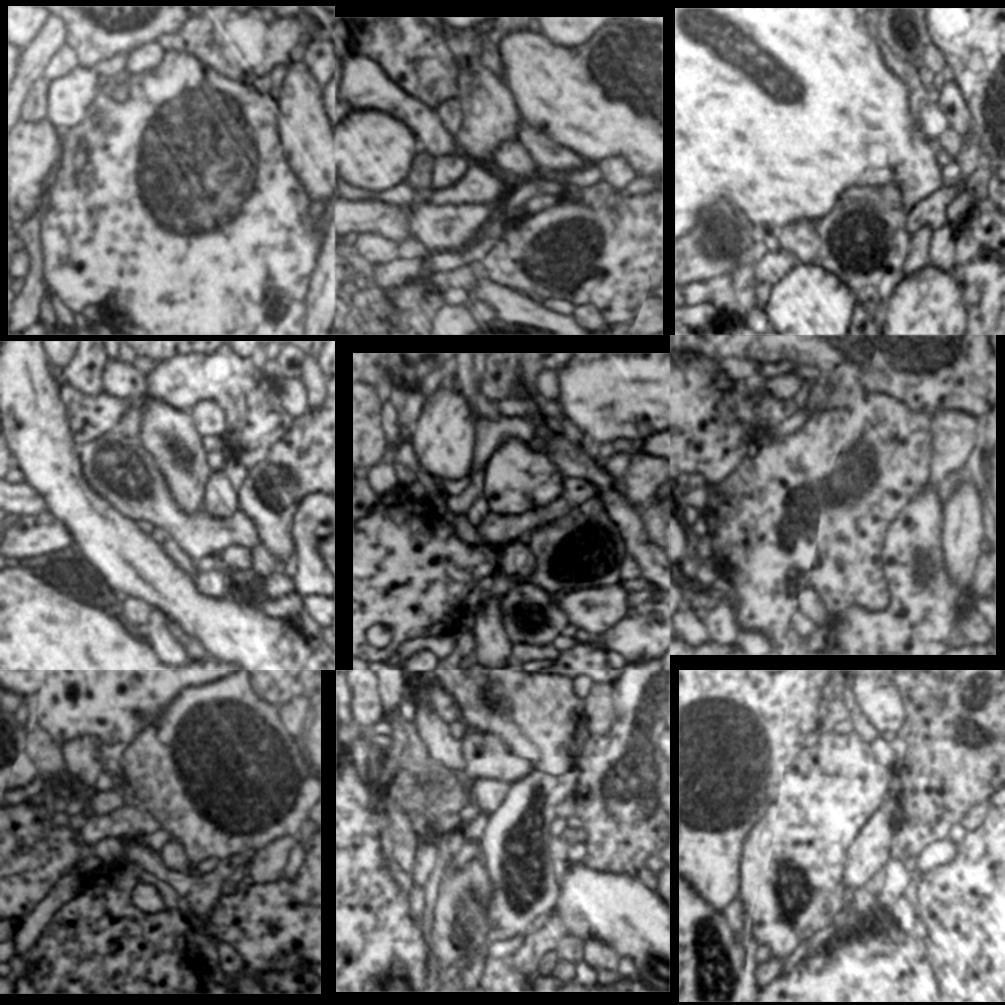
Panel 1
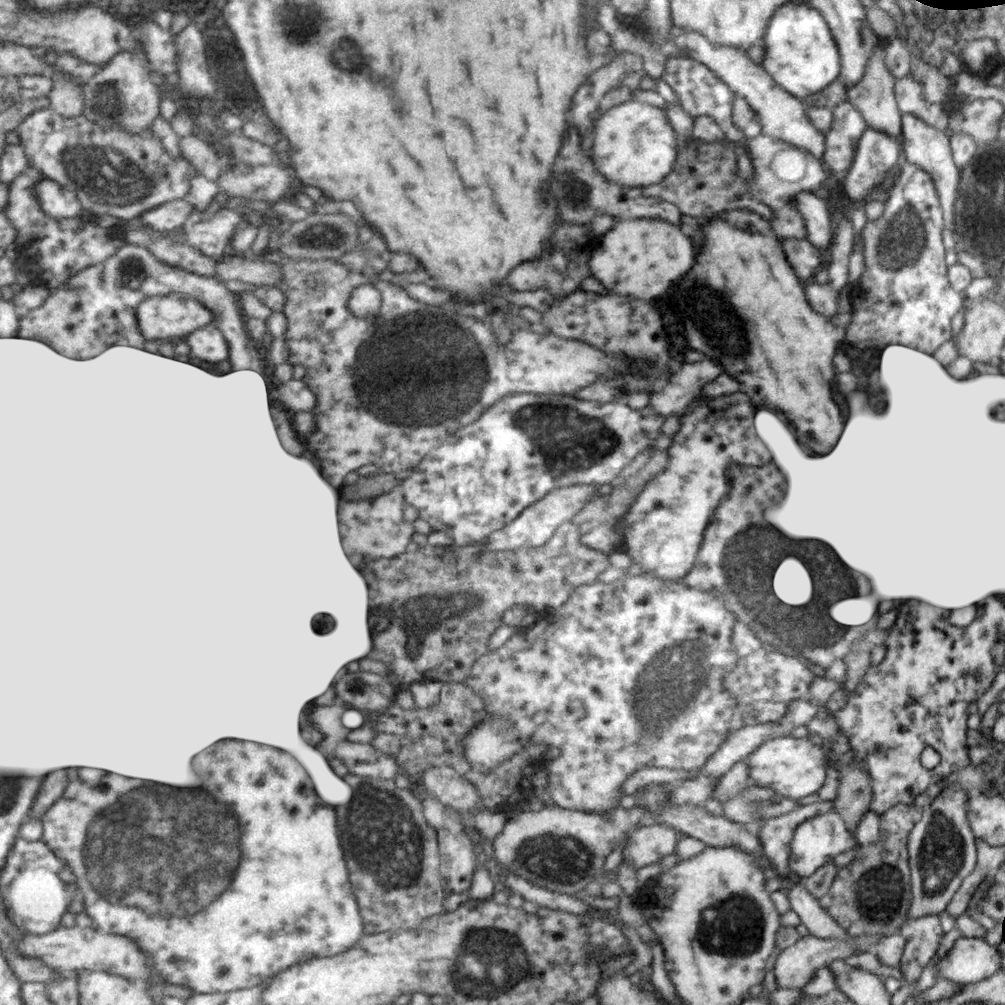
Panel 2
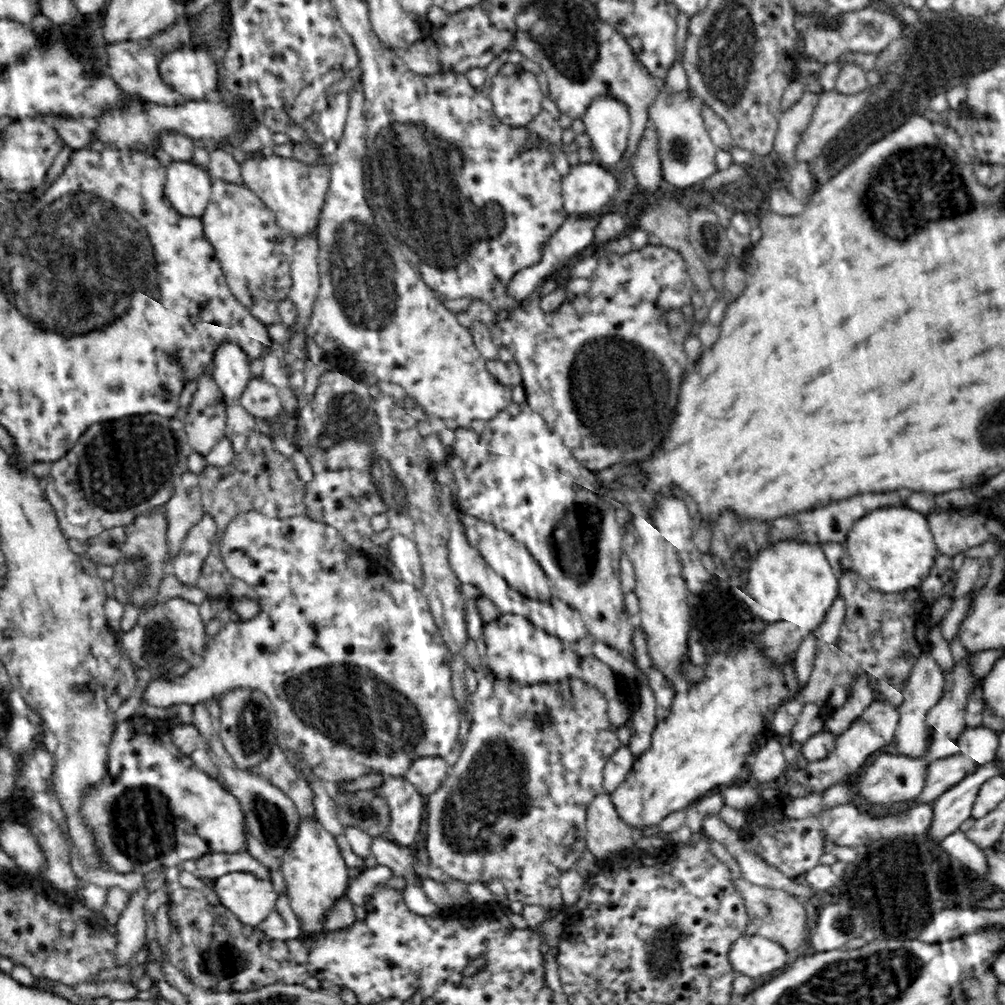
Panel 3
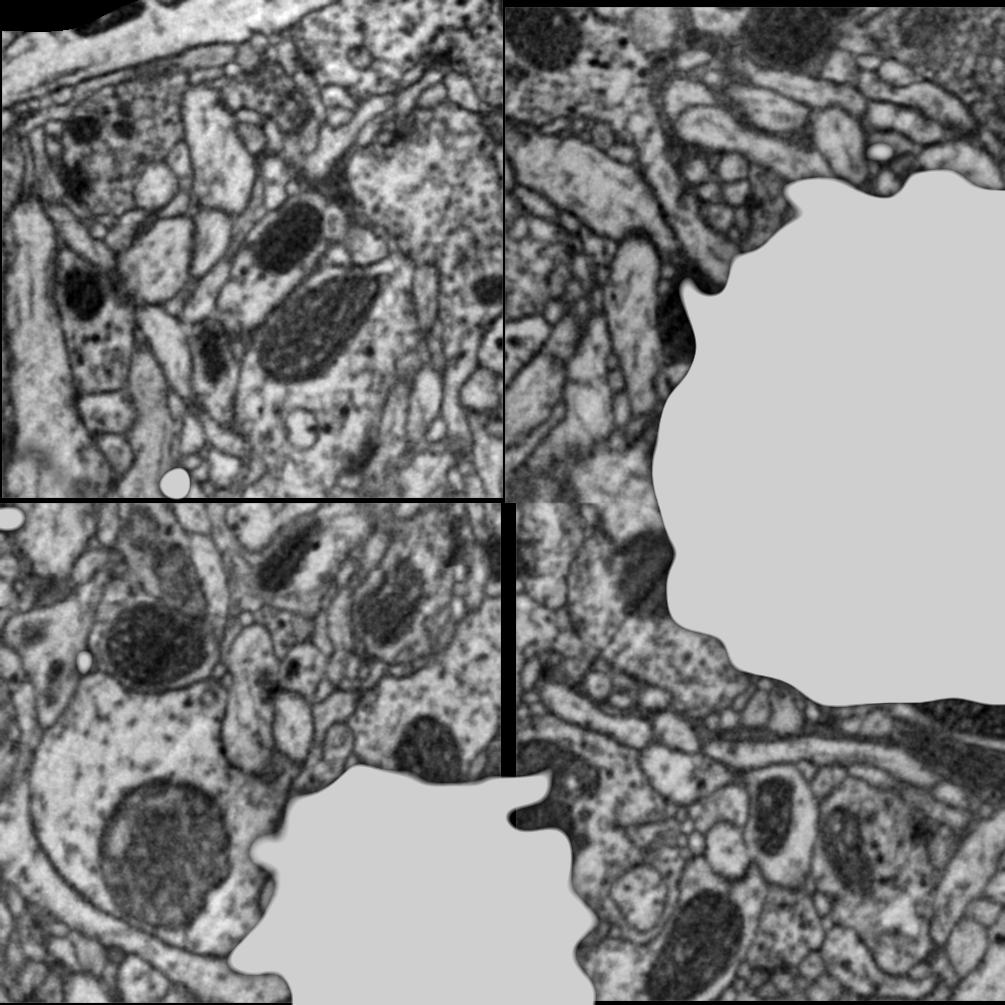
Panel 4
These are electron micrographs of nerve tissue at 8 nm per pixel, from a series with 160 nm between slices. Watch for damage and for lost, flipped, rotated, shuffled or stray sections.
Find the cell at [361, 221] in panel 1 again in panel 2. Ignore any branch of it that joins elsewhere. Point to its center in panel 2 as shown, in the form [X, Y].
[872, 95]

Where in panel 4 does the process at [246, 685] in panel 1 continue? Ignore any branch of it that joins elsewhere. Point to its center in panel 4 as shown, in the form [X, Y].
[440, 194]

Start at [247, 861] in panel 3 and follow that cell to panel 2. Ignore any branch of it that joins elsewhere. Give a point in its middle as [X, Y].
[774, 836]

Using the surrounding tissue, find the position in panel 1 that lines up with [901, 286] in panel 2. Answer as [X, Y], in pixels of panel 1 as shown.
[603, 258]

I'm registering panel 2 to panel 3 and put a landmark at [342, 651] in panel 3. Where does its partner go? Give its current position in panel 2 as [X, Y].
[613, 686]

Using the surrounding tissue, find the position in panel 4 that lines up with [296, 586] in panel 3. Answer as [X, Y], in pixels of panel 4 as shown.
[292, 468]

